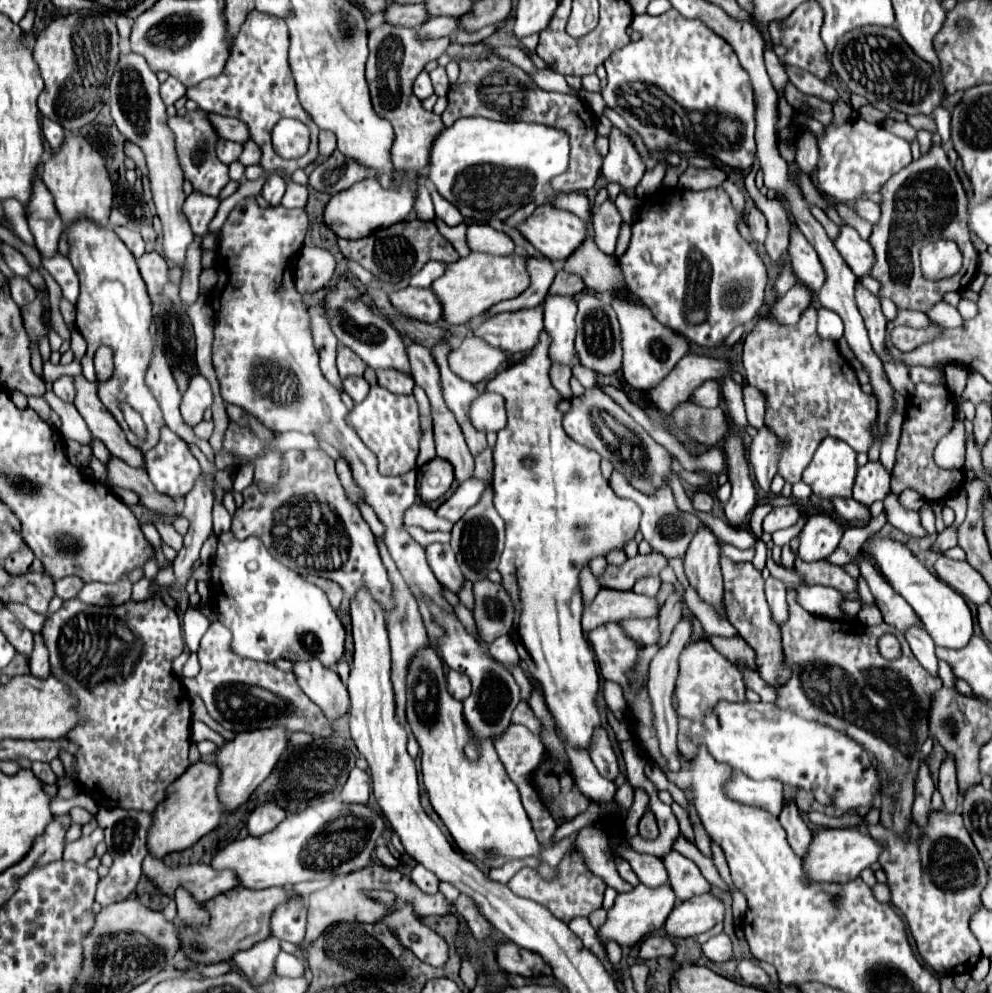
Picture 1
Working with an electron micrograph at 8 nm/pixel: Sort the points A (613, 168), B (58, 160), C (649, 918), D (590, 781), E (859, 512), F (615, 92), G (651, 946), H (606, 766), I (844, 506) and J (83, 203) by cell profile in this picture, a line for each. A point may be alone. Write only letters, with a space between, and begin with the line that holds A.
A
B J
C
D
E I
F
G
H

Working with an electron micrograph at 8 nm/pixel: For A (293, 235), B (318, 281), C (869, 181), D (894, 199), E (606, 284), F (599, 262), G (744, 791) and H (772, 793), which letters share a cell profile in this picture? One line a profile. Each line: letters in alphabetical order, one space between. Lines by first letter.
A
B
C
D
E F
G H

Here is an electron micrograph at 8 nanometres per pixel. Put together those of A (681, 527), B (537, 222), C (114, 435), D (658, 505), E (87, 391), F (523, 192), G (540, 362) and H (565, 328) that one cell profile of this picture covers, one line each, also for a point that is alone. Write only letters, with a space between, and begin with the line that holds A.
A D
B
C E
F
G
H

